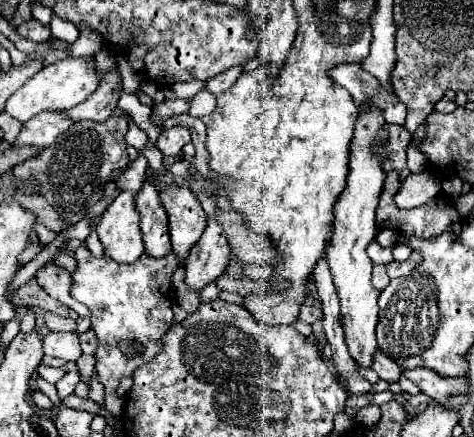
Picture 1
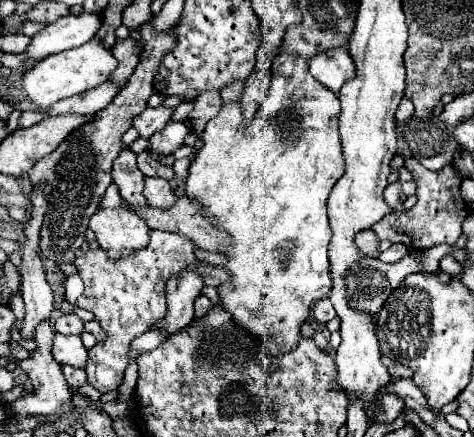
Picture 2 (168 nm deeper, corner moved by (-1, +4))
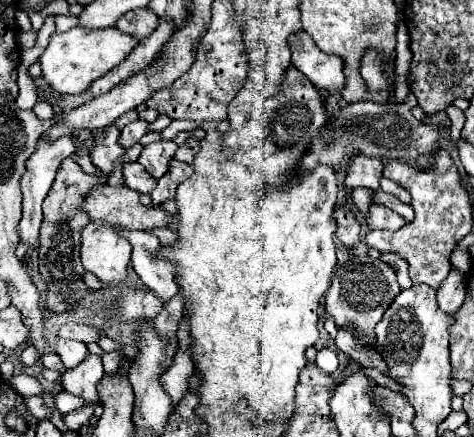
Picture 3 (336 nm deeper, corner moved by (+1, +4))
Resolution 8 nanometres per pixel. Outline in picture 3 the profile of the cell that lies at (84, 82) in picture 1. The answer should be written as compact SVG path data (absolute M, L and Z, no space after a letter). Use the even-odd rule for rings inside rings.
M71 28L69 32L51 36L51 42L47 50L41 54L39 64L45 82L57 94L81 94L91 86L93 80L105 76L109 70L119 66L135 46L137 42L131 36L117 32L117 28L103 28L93 32Z

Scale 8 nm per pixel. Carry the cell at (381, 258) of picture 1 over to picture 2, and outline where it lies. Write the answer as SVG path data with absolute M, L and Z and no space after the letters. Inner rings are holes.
M361 230L355 236L355 244L357 244L357 248L363 256L373 256L375 258L379 254L379 240L377 240L377 236L373 236L371 230Z

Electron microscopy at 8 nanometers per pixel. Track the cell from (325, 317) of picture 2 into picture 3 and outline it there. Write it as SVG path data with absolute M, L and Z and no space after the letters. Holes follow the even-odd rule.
M365 254L365 256L349 258L341 266L337 266L333 274L335 276L333 276L333 282L331 282L327 298L325 298L325 312L335 320L335 324L353 326L355 330L363 332L367 338L359 338L359 342L363 346L373 348L373 344L371 344L371 338L375 336L373 328L381 320L383 312L393 302L393 298L401 292L395 270L391 266L383 264L379 258Z

